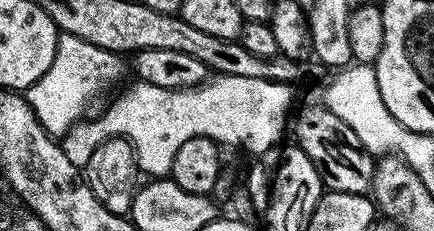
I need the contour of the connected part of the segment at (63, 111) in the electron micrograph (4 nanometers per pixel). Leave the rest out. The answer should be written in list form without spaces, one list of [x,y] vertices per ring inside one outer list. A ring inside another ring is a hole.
[[[61,34],[50,69],[46,69],[46,73],[42,73],[42,77],[38,77],[38,81],[34,81],[34,85],[30,85],[26,92],[30,109],[34,109],[34,117],[38,117],[42,129],[46,129],[53,137],[62,137],[75,123],[85,118],[87,111],[84,110],[87,109],[88,102],[95,95],[102,94],[111,83],[119,81],[120,59],[121,56],[117,52],[107,51],[98,45],[90,45],[90,41],[82,41],[82,37]]]

